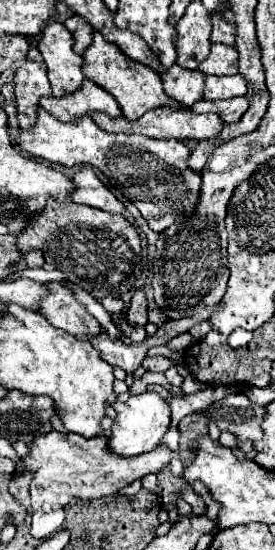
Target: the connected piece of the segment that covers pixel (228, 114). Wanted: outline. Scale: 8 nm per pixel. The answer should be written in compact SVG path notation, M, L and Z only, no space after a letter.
M245 96L239 98L227 98L227 100L219 100L219 102L211 102L211 100L199 100L191 106L193 112L215 112L223 118L223 124L233 124L237 122L245 110L249 108L249 102Z

